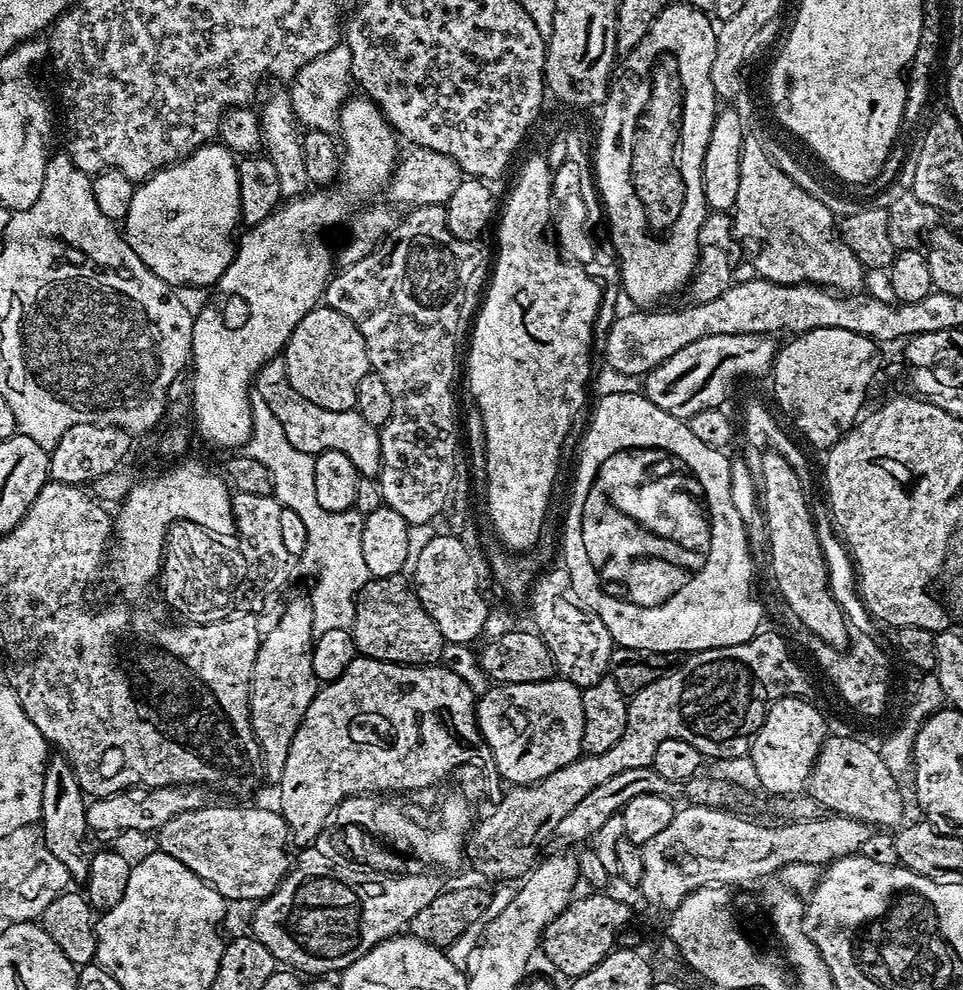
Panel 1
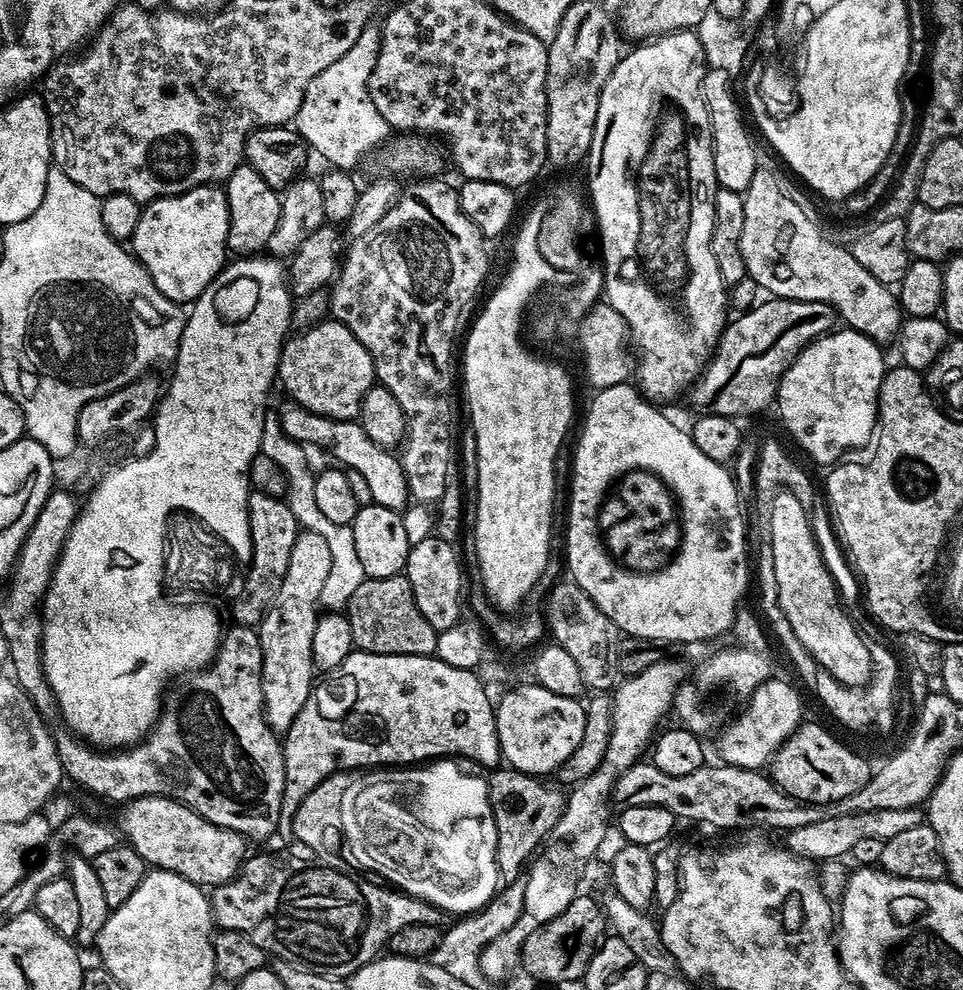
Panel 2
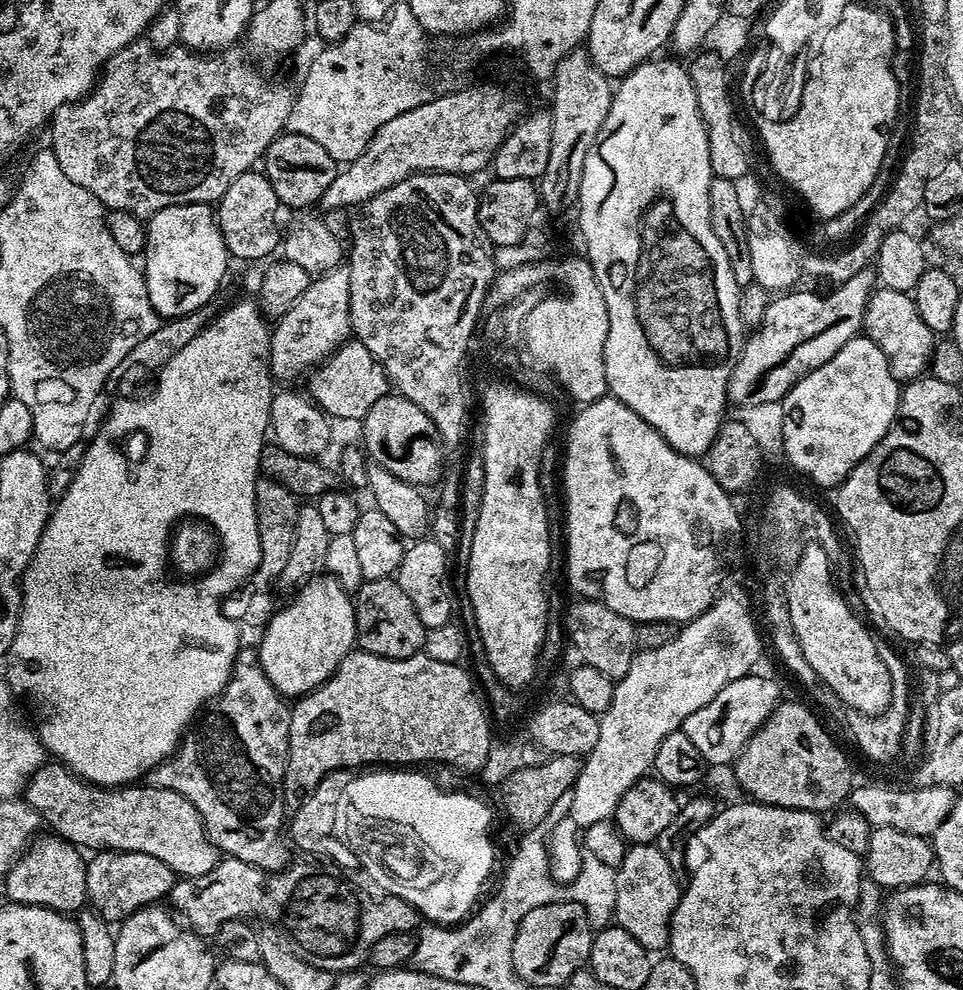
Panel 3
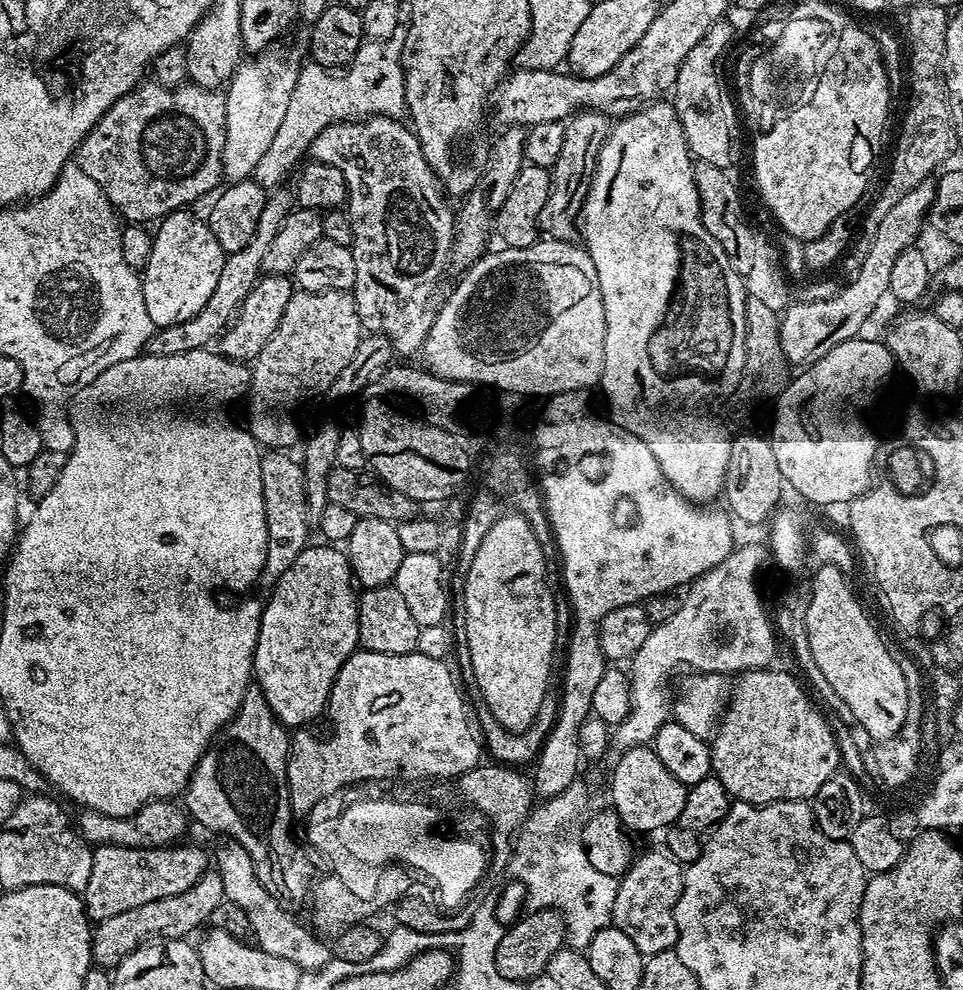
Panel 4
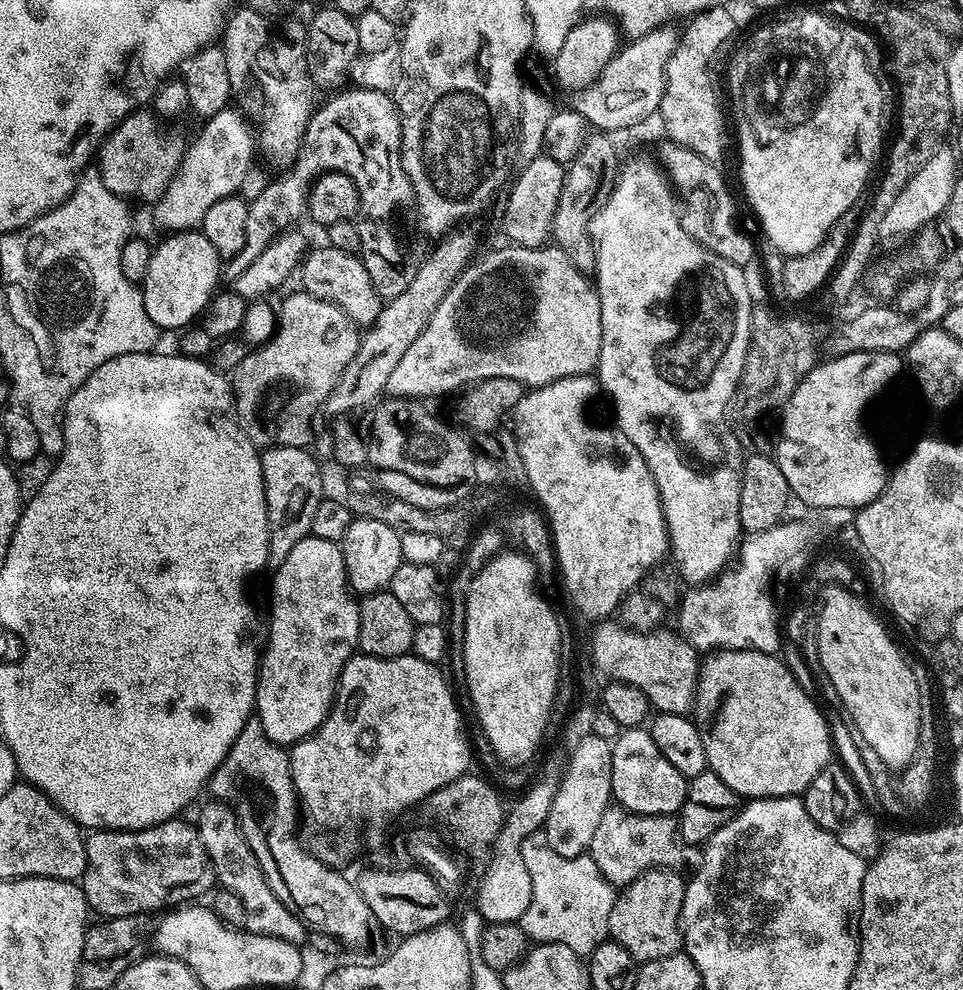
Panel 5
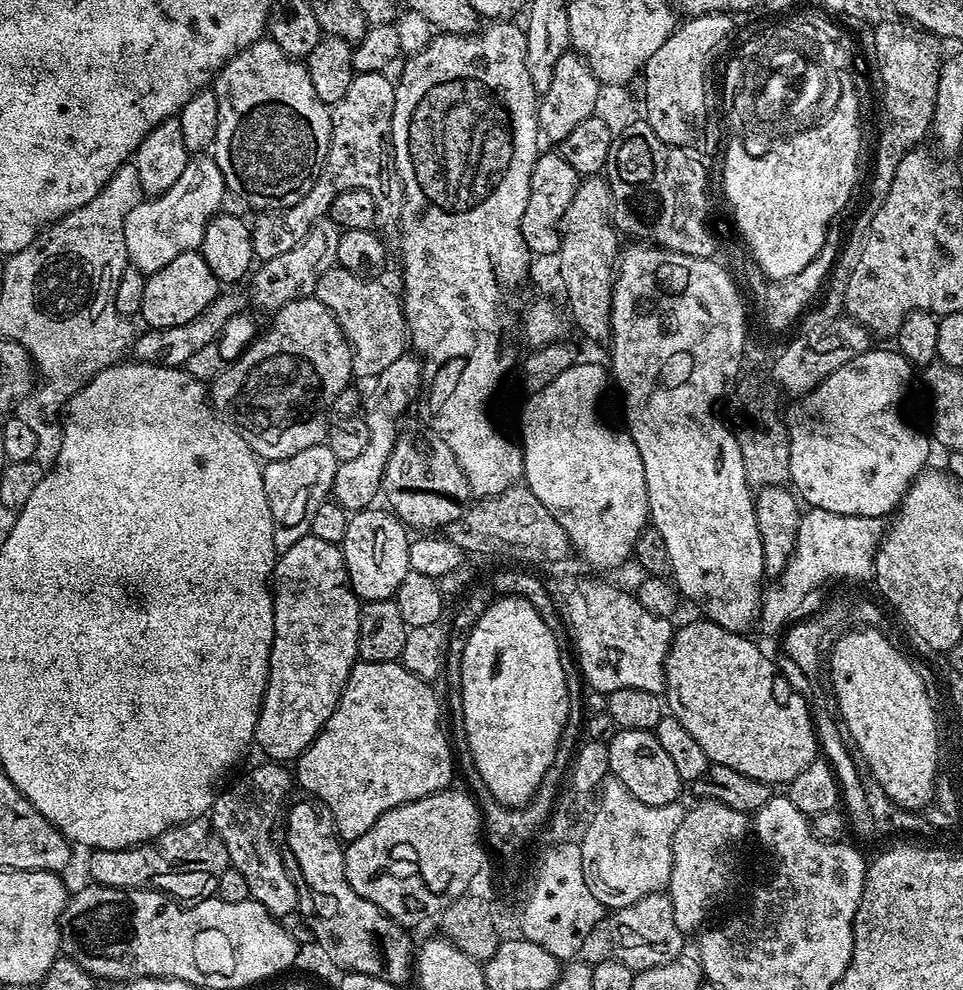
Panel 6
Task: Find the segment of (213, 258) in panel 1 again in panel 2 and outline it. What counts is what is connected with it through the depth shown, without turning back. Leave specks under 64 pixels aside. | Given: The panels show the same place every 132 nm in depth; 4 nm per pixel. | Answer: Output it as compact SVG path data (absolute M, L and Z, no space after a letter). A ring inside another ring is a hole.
M203 184L177 196L163 196L147 201L138 218L138 226L132 235L130 248L140 265L148 271L154 286L158 286L161 294L181 306L187 305L187 300L188 303L195 302L208 289L212 279L220 273L226 263L224 255L229 255L230 252L227 191L220 186Z

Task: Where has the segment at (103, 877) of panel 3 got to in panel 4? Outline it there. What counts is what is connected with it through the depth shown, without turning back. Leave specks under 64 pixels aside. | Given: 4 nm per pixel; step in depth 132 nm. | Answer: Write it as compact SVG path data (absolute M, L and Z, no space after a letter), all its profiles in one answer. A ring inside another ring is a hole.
M177 842L163 848L127 848L114 844L101 844L92 848L92 865L90 866L90 882L86 882L82 899L89 921L99 922L106 918L114 918L114 914L123 914L125 910L134 910L134 906L143 906L146 902L158 902L158 898L170 898L174 894L182 894L198 882L204 873L209 871L210 856L192 844Z

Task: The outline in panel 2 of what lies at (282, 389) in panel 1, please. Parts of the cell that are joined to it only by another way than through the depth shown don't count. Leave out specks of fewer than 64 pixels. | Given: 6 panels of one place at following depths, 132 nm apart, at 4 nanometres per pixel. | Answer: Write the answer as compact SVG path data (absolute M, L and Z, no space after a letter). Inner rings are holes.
M288 402L288 405L278 412L278 419L285 434L297 444L317 444L318 447L325 448L336 459L333 461L339 462L345 469L358 470L358 474L362 474L362 478L366 478L370 485L373 504L386 506L398 513L403 513L404 507L410 504L408 483L400 466L399 455L395 451L378 446L378 442L370 442L370 434L366 434L366 430L362 430L356 420L332 420L328 416L308 412L295 402Z

